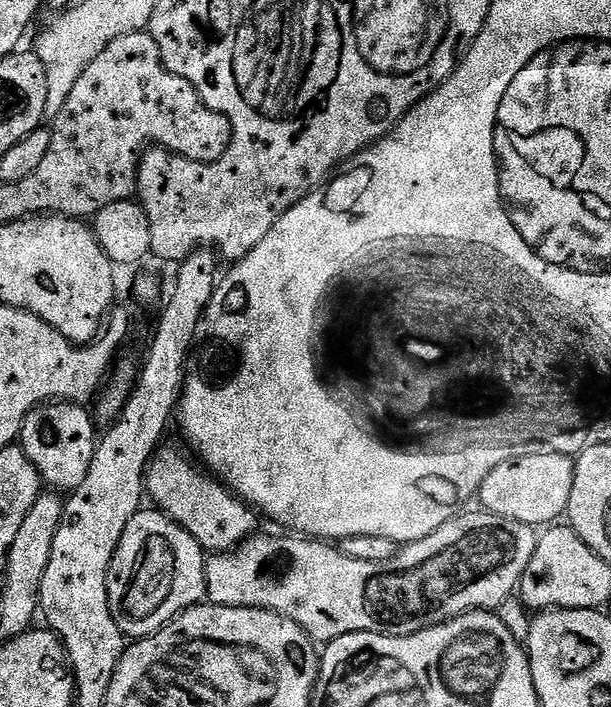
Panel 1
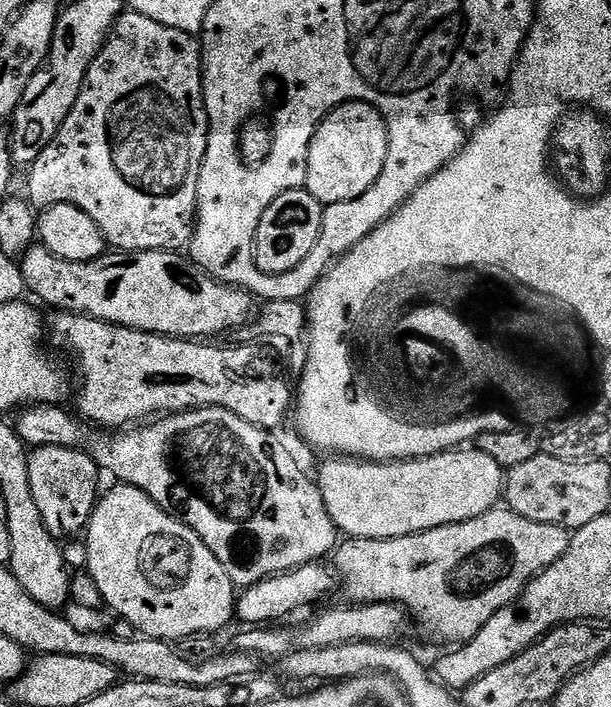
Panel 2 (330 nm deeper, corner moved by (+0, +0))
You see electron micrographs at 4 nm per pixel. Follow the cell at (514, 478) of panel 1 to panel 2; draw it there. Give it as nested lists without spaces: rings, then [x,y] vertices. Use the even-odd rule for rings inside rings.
[[[449,450],[447,452],[435,452],[433,456],[417,456],[415,460],[390,460],[387,462],[373,462],[371,460],[361,460],[359,458],[328,458],[320,468],[318,475],[318,487],[322,498],[326,502],[326,510],[330,518],[334,521],[337,529],[345,537],[357,540],[389,540],[390,538],[402,538],[403,536],[413,536],[426,530],[441,528],[447,524],[457,524],[478,518],[482,514],[492,511],[501,503],[503,495],[503,481],[506,475],[505,469],[500,467],[490,454],[482,454],[479,450],[464,452],[465,450]]]

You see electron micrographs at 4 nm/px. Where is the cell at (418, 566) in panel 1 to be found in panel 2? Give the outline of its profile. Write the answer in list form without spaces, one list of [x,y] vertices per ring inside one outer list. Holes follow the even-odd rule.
[[[497,506],[492,511],[482,514],[473,520],[466,522],[458,522],[457,524],[447,524],[441,528],[434,530],[426,530],[419,532],[413,536],[403,536],[402,538],[390,538],[389,540],[357,540],[348,538],[343,541],[335,549],[336,564],[335,571],[338,573],[339,579],[344,584],[344,592],[349,596],[353,605],[362,604],[398,604],[401,605],[409,617],[425,632],[428,636],[433,636],[436,640],[445,640],[446,643],[452,644],[448,646],[463,646],[472,640],[478,630],[482,630],[482,626],[486,626],[486,622],[490,622],[490,618],[494,618],[494,614],[498,614],[498,610],[502,610],[507,604],[515,604],[519,600],[524,588],[528,585],[528,581],[535,578],[538,573],[551,566],[558,558],[562,558],[562,554],[568,548],[569,533],[565,529],[554,526],[553,524],[543,524],[542,522],[530,522],[526,518],[522,518],[518,514],[508,511],[507,507]]]

